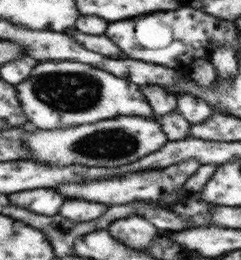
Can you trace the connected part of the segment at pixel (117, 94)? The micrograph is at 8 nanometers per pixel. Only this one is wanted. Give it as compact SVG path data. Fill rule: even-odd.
M42 62L16 88L27 120L42 130L94 124L116 116L154 118L152 108L144 100L138 84L130 84L128 80L112 76L110 72L80 62Z

